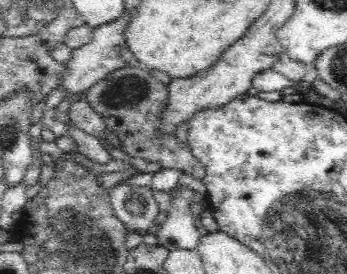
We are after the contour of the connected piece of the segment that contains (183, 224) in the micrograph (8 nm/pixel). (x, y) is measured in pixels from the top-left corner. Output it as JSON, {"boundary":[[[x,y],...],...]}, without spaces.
{"boundary":[[[177,184],[178,192],[170,203],[166,221],[160,224],[155,234],[157,244],[164,246],[170,252],[172,250],[197,249],[200,233],[194,225],[195,217],[190,211],[190,200],[196,196],[196,192],[186,185]]]}

